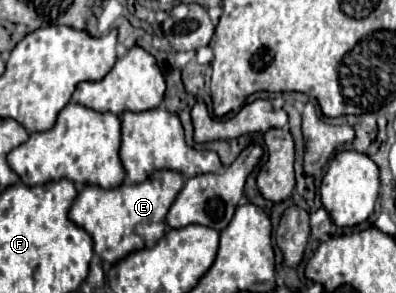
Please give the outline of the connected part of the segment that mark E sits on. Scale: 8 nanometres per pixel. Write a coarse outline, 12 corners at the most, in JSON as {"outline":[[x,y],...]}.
{"outline":[[84,184],[68,212],[108,264],[150,248],[184,186],[140,184]]}

